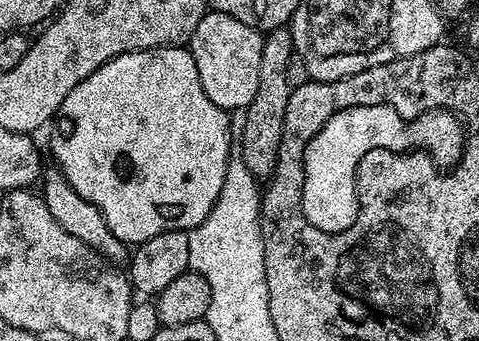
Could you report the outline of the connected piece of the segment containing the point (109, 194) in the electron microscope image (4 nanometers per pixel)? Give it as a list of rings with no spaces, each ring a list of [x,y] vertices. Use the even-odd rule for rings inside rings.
[[[177,45],[175,47],[151,47],[145,51],[131,51],[122,53],[106,65],[102,65],[90,77],[70,93],[56,112],[56,118],[51,124],[52,131],[52,155],[55,166],[59,167],[66,181],[79,195],[86,197],[106,217],[106,225],[110,225],[110,233],[118,237],[126,245],[139,245],[150,241],[150,237],[158,237],[158,233],[167,231],[191,231],[193,227],[202,225],[214,205],[218,201],[218,193],[222,189],[222,181],[226,177],[228,160],[234,151],[234,127],[229,112],[223,111],[210,97],[206,97],[206,89],[202,89],[202,81],[198,81],[198,65],[194,65],[194,57],[187,46]]]

